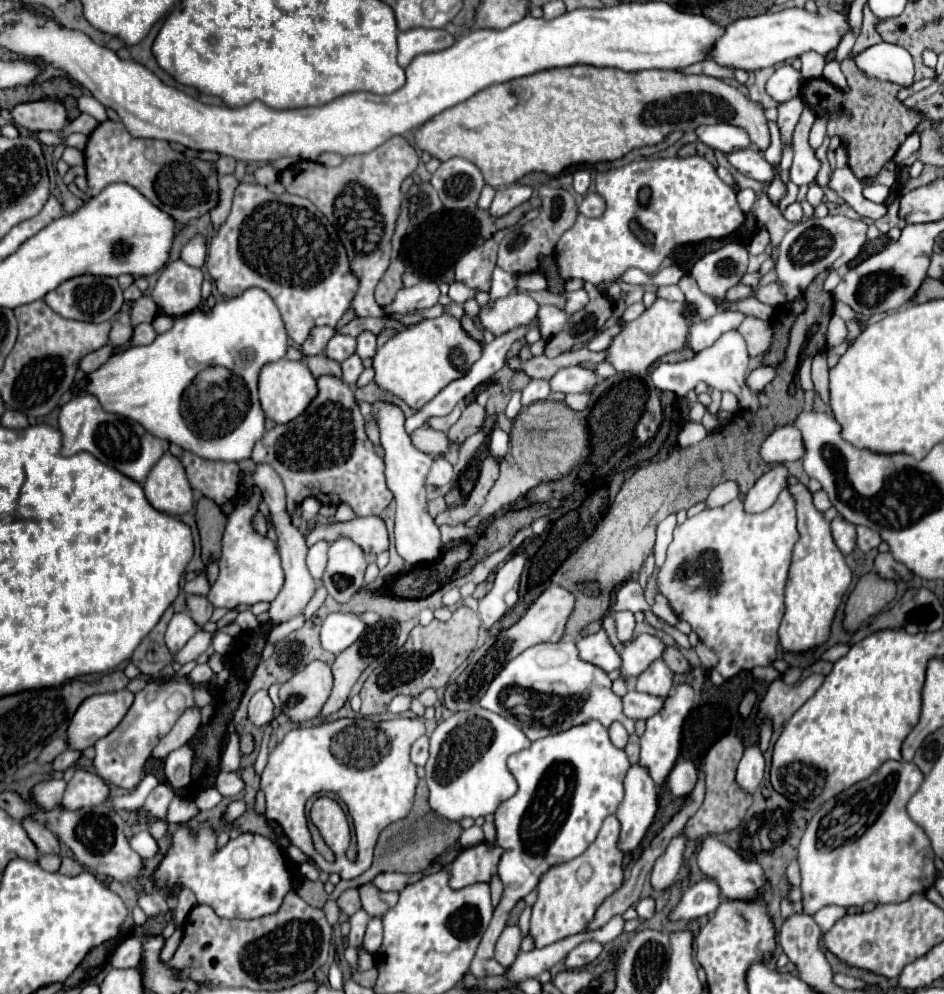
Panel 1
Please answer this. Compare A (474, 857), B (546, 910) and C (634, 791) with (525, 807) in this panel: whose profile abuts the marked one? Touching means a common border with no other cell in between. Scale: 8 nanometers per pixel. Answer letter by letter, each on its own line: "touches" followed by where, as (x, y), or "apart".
A: touches (499, 859)
B: touches (577, 855)
C: touches (623, 789)

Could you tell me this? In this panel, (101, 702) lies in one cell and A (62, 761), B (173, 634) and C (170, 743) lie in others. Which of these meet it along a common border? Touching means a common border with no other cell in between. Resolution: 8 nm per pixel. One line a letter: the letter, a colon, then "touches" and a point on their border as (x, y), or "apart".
A: touches (73, 750)
B: apart
C: apart

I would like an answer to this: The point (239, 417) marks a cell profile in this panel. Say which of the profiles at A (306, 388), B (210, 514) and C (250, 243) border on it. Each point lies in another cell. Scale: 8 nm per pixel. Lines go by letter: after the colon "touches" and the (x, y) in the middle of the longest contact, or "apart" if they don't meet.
A: touches (257, 386)
B: apart
C: touches (272, 299)

